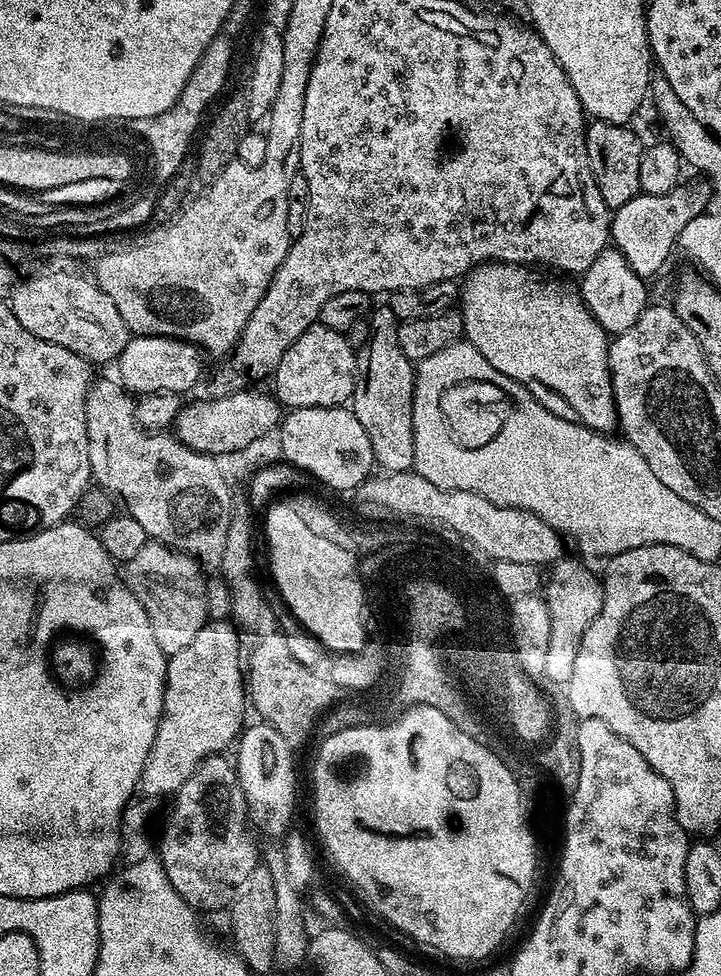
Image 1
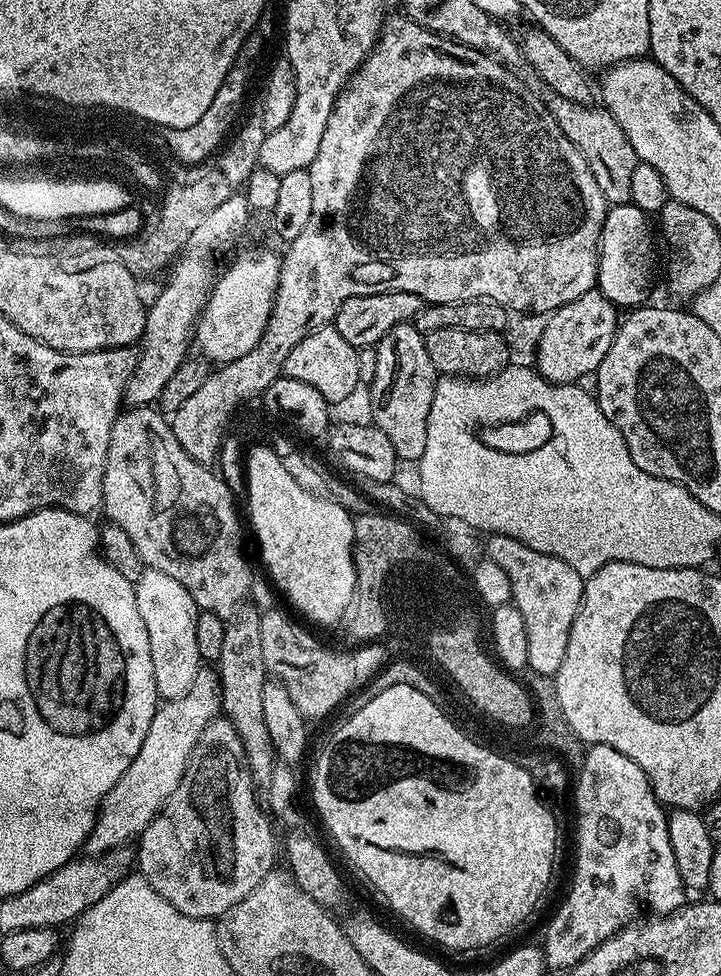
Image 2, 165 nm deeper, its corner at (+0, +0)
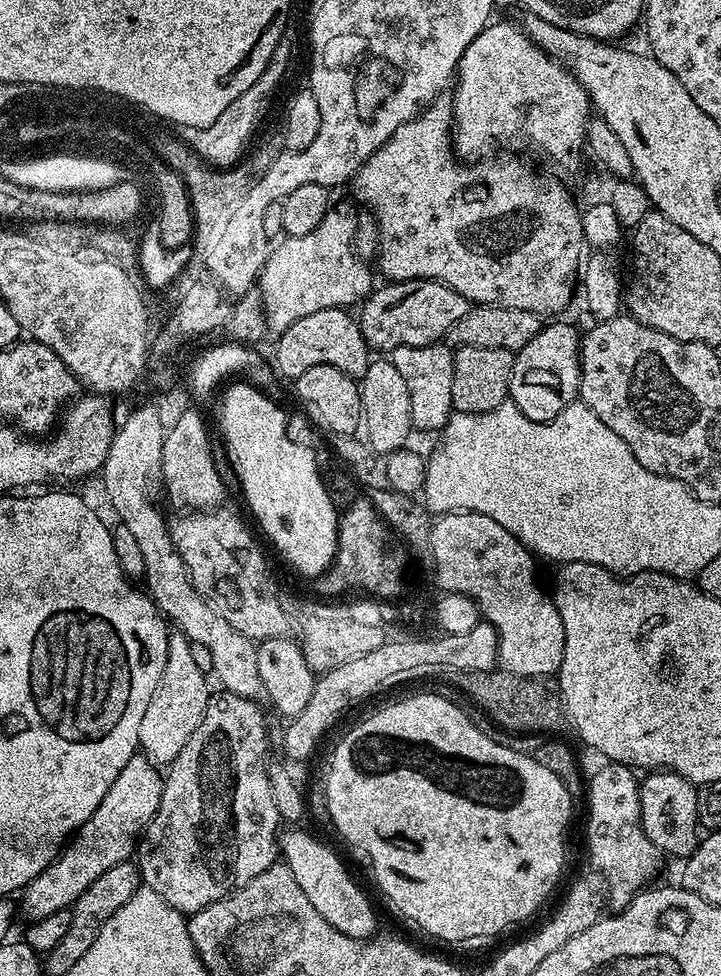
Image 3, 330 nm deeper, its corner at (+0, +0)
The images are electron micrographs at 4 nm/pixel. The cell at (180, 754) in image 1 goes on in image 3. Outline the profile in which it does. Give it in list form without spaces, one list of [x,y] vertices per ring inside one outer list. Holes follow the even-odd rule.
[[[143,754],[132,756],[130,762],[122,766],[122,774],[114,778],[114,786],[110,786],[110,790],[106,790],[106,798],[98,802],[98,810],[94,810],[92,817],[74,833],[52,864],[23,889],[22,912],[29,916],[29,921],[41,920],[63,908],[71,909],[94,878],[106,874],[110,866],[133,859],[148,823],[162,802],[164,776],[156,771],[157,765]]]

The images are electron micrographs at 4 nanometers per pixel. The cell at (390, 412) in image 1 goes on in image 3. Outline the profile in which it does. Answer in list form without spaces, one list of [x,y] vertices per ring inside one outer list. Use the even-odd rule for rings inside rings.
[[[447,343],[430,346],[398,346],[390,354],[394,366],[406,380],[410,398],[410,418],[413,429],[439,433],[447,426],[454,411],[452,391],[454,390],[454,352]]]

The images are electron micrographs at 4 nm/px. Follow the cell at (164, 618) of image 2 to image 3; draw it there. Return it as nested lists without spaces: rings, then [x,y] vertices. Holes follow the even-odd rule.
[[[179,630],[168,633],[168,649],[166,650],[166,666],[162,670],[162,678],[150,698],[150,706],[146,706],[146,718],[142,718],[139,728],[140,748],[143,755],[160,766],[173,764],[178,754],[182,754],[182,746],[190,742],[190,734],[198,730],[198,722],[202,722],[202,714],[206,714],[209,677],[194,662],[190,655],[192,641],[184,637]]]

